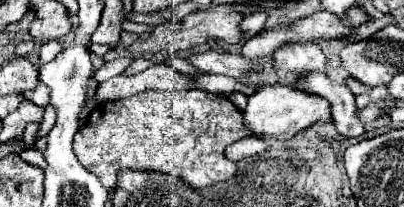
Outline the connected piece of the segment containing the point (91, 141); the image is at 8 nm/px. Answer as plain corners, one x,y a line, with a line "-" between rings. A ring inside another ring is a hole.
190,89
190,91
142,91
138,95
126,97
126,99
118,99
118,101
108,101
108,103
100,103
94,107
94,111
90,113
86,125
74,135
74,155
78,157
78,161
90,171
94,173
100,183
112,191
118,183
118,173
132,169
132,171
158,171
158,173
168,173
168,175
176,175
180,177
184,183
188,183
190,187
206,187
206,185
214,185
218,181
226,181
230,177
236,175
236,163
224,157
224,149
228,143
234,143
238,139
242,139
244,135
250,135
248,129
242,129
242,113
236,109
236,105
230,99
224,99
222,95
214,95
214,93
206,93
202,89

